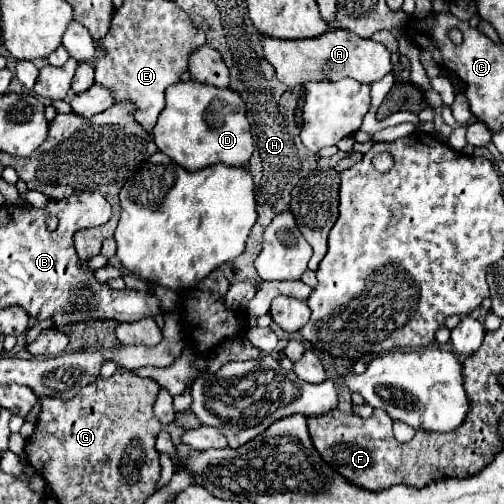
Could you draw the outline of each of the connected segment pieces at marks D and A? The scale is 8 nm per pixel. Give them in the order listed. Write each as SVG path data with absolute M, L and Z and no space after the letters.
M188 80L166 90L166 108L152 128L156 146L188 172L196 172L214 164L232 168L246 166L252 156L252 132L246 118L246 106L230 88L202 86Z
M334 30L324 32L316 38L306 40L278 40L278 38L262 38L262 48L266 54L266 60L274 66L278 80L282 80L286 86L304 84L310 80L342 80L352 78L358 82L376 82L382 80L386 74L392 72L392 60L390 52L382 42L364 40L356 34L350 34L348 30Z

